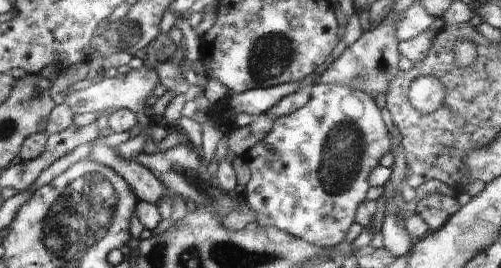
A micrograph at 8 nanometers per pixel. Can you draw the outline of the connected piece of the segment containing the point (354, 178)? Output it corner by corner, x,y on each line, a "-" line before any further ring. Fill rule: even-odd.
315,84
309,94
309,100
301,108
287,116
274,119
272,130
268,132
268,135
242,156
250,170
250,179
244,190
245,202
256,212
256,218
258,218
256,222
260,226
276,226
276,228
280,228
280,230
284,230
284,232
288,232
288,234
292,234
296,238
302,238
302,240
306,240
310,244
316,244
320,248
333,248
336,244
345,241
348,230
355,222
356,210
361,203
367,201
366,193
370,188
368,176
376,166
379,166
382,157
391,152
390,148
391,136
387,124
383,120
380,108
376,106
375,100
372,100
372,96
368,96
366,92
352,90
346,84

